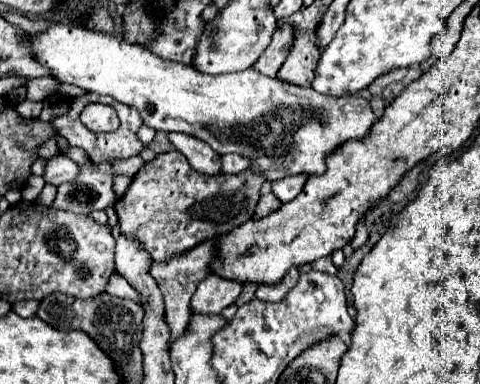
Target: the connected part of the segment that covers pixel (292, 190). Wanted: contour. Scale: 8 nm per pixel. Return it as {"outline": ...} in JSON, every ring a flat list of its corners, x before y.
{"outline":[[292,175,292,177,286,177,286,179,282,179,282,181,274,181,274,183,272,183,272,193,274,193,282,203,286,203,286,201,294,199,294,197,302,191,304,183,306,183,306,175]]}

